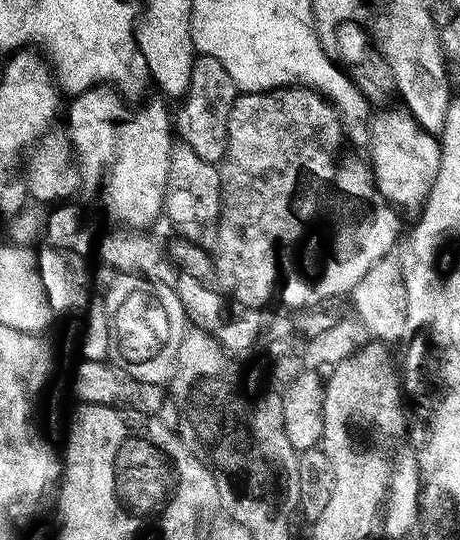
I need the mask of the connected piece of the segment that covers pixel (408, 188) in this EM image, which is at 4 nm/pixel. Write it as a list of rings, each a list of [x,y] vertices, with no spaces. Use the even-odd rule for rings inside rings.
[[[393,109],[378,110],[370,118],[367,162],[373,168],[376,194],[381,194],[386,204],[402,212],[417,213],[425,206],[425,201],[435,185],[435,177],[439,177],[441,144],[438,136],[424,131],[408,111],[389,110]]]

